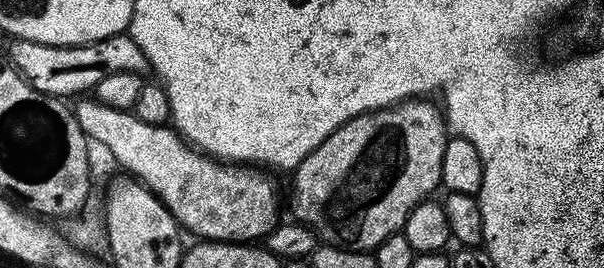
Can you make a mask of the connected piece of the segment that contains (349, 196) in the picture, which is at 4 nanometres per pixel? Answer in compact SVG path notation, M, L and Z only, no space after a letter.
M425 98L402 100L401 103L394 104L391 108L380 108L377 112L364 112L355 118L351 118L346 124L336 128L319 147L311 150L311 154L307 154L307 158L303 158L301 165L292 173L292 219L296 223L304 224L309 229L312 229L326 244L334 244L337 248L354 248L356 252L376 250L383 241L398 235L404 229L405 219L409 217L411 210L415 210L415 206L426 203L432 197L429 195L436 188L440 189L442 187L441 172L447 166L447 160L445 160L445 136L447 137L447 129L445 127L445 117L442 109L436 103L430 102Z

